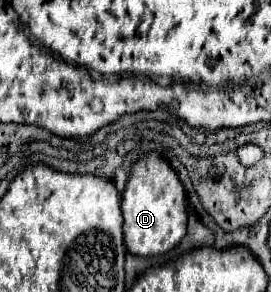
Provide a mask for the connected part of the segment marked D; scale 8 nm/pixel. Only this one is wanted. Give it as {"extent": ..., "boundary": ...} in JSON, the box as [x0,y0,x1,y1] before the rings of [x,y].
{"extent":[122,154,186,256],"boundary":[[[156,154],[142,156],[130,170],[122,196],[124,244],[134,256],[158,256],[170,252],[186,236],[186,190],[176,170]]]}

